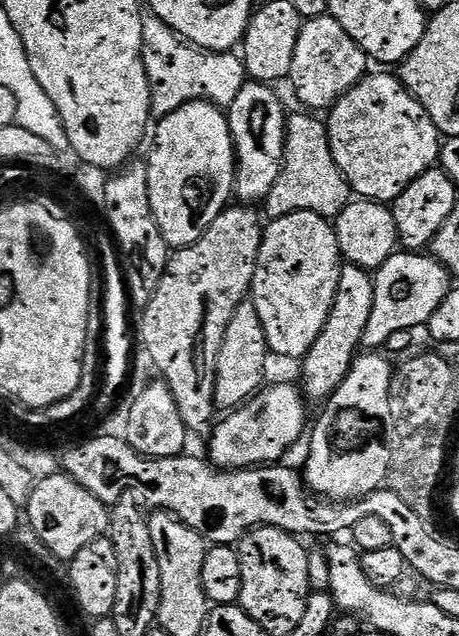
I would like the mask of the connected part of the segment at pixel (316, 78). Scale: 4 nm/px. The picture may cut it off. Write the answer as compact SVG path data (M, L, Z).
M330 16L310 18L301 25L300 35L298 36L298 48L294 48L293 68L290 77L291 84L296 85L296 98L304 105L301 107L307 108L312 112L320 112L316 110L327 111L340 101L342 95L348 94L356 86L359 86L369 73L369 70L370 59L368 55L350 37L346 32L346 28L342 28L342 24L338 24L338 20L334 20Z

